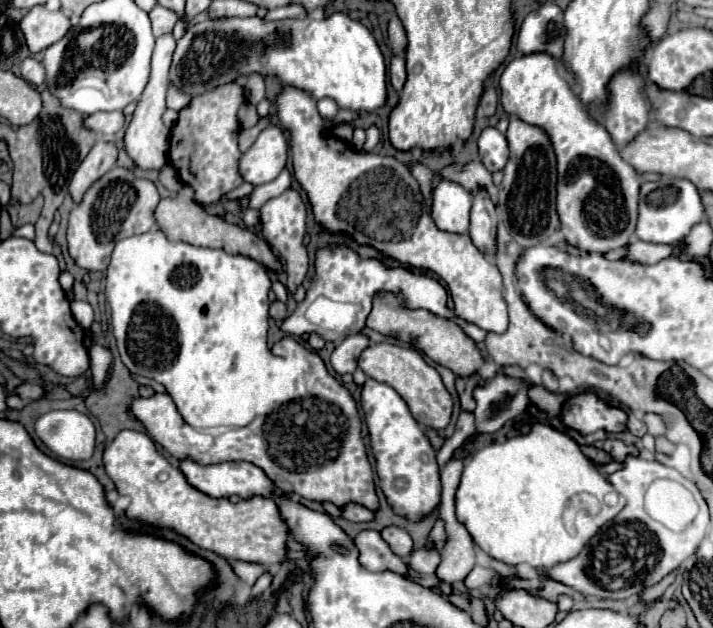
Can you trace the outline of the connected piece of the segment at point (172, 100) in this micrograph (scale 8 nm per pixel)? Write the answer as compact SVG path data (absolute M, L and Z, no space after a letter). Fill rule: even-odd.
M169 87L169 93L167 93L167 107L179 111L179 109L185 107L185 105L189 105L189 95L185 95L185 93L177 91L177 89L173 91L173 89Z

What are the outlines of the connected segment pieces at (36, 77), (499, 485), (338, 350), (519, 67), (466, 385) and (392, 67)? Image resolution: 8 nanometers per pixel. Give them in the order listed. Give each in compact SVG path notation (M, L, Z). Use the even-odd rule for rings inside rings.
M27 57L21 65L21 75L25 81L29 81L31 85L41 85L45 83L45 67L41 61L37 61L35 57Z
M535 423L527 435L485 445L465 459L455 507L459 523L493 559L507 565L527 563L535 569L551 569L577 557L597 529L625 507L625 497L615 509L603 507L597 517L587 517L585 521L575 517L575 529L569 529L569 519L565 519L565 503L579 493L603 499L609 491L613 491L613 485L597 471L573 437L551 425Z
M353 335L345 337L345 341L337 343L333 355L331 355L331 367L343 375L343 373L353 373L357 369L357 359L361 351L369 345L369 339L365 335Z
M545 53L515 57L499 81L501 105L509 115L521 117L521 121L541 125L553 141L557 153L557 215L565 241L581 253L609 253L627 245L635 233L639 173L619 155L607 129L589 115L569 89L563 71Z
M479 375L473 377L459 377L457 379L457 393L461 399L461 409L465 411L473 411L475 409L475 401L473 401L473 389L479 385Z
M395 55L393 59L391 59L389 65L389 81L391 83L391 87L399 93L403 86L405 85L407 79L407 71L405 66L405 59L401 57L401 55Z

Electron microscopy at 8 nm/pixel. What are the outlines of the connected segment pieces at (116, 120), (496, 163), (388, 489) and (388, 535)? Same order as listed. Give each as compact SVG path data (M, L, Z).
M113 111L113 113L93 113L89 117L83 117L83 121L85 129L113 137L123 127L125 117L121 111Z
M487 127L479 137L479 159L489 171L501 171L507 163L509 147L503 133L495 127Z
M367 379L361 393L361 407L369 427L371 451L377 463L379 485L389 505L395 509L395 513L411 521L419 521L441 499L439 467L429 437L423 433L421 425L409 413L409 407L403 401L403 397L385 383Z
M385 527L381 529L381 537L389 543L391 551L395 555L399 555L401 559L407 559L413 551L413 539L409 537L409 533L405 529L399 529L399 527Z

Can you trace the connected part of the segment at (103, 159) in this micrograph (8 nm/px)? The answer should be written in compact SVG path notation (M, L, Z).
M97 141L89 155L83 159L83 163L77 167L73 181L69 185L69 195L73 197L75 203L81 203L81 197L93 185L93 181L101 179L109 169L115 167L117 159L117 147L109 141Z

